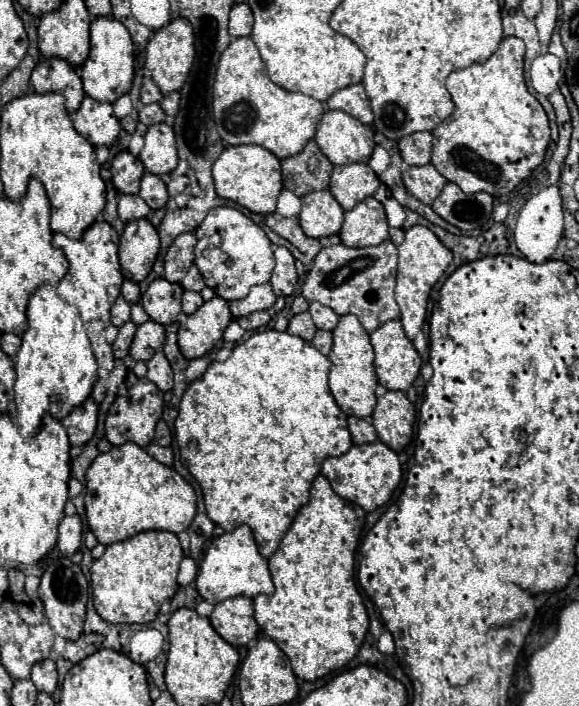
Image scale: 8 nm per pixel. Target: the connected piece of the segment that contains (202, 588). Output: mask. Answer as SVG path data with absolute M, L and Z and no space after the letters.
M241 524L235 530L217 536L211 542L211 546L207 548L207 554L199 566L199 574L197 574L195 584L197 584L197 592L213 604L217 604L225 598L231 598L231 596L253 598L257 594L271 594L273 582L271 582L269 562L259 552L255 540L253 540L251 528Z

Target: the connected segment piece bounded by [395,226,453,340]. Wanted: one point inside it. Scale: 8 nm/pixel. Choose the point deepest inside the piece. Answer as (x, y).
(423, 259)

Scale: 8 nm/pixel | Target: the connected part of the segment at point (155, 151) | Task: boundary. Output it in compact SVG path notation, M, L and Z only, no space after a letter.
M167 122L151 124L143 138L145 138L145 148L139 154L139 158L149 172L167 174L179 164L175 132Z

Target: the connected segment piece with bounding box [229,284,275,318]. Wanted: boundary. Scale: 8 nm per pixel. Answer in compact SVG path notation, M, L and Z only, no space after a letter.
M261 284L261 286L253 286L245 298L229 302L229 308L233 316L241 318L241 316L249 316L251 312L271 308L273 304L275 304L275 294L271 290L271 284Z

